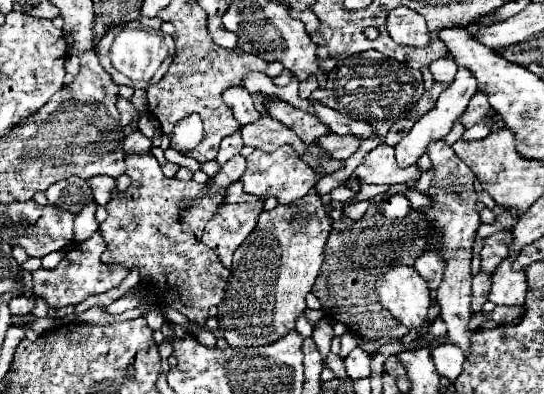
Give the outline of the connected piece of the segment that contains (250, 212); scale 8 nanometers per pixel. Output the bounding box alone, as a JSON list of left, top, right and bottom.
[203,181,263,269]

